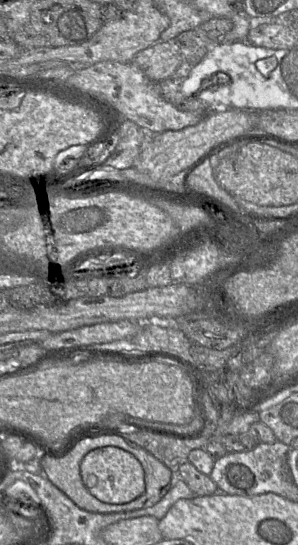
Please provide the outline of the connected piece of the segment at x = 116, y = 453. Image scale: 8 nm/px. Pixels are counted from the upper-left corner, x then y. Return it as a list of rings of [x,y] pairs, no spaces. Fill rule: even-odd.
[[[105,446],[88,452],[80,463],[80,474],[89,492],[104,503],[128,503],[145,491],[142,465],[131,453],[115,446]]]

